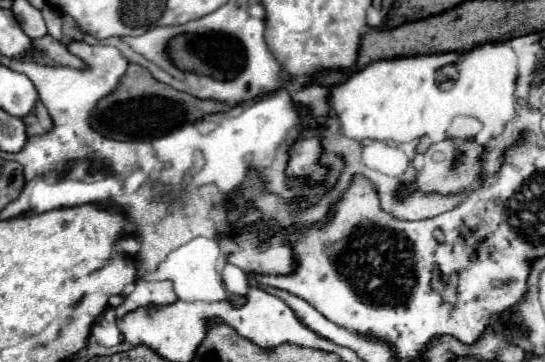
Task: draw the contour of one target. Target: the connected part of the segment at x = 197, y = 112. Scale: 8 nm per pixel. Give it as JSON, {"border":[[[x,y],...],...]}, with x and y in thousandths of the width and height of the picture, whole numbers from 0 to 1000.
{"border":[[[237,177],[233,199],[226,204],[226,221],[218,221],[218,243],[211,243],[204,265],[193,265],[174,293],[174,309],[167,315],[167,348],[185,376],[207,387],[273,387],[284,376],[299,376],[321,354],[332,354],[336,343],[358,343],[380,315],[417,309],[420,298],[424,293],[413,282],[369,276],[343,254],[303,238],[288,227],[270,188]]]}

